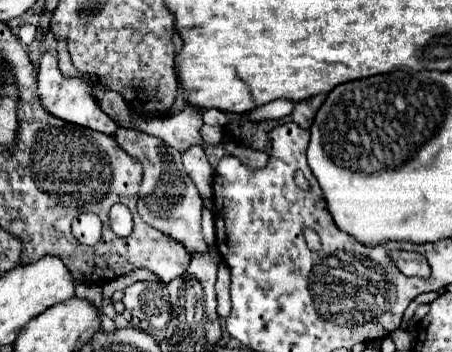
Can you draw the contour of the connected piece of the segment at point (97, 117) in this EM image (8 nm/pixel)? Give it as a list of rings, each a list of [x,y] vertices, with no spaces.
[[[47,50],[43,54],[43,60],[39,64],[39,98],[43,102],[43,108],[47,112],[51,112],[53,116],[65,120],[65,122],[73,122],[77,126],[85,126],[85,128],[91,128],[91,130],[99,130],[103,134],[109,134],[113,136],[115,130],[119,128],[99,106],[97,98],[93,96],[93,86],[97,84],[99,88],[107,90],[107,86],[103,86],[103,82],[95,76],[65,76],[61,70],[59,70],[59,62],[57,62],[57,50]]]

